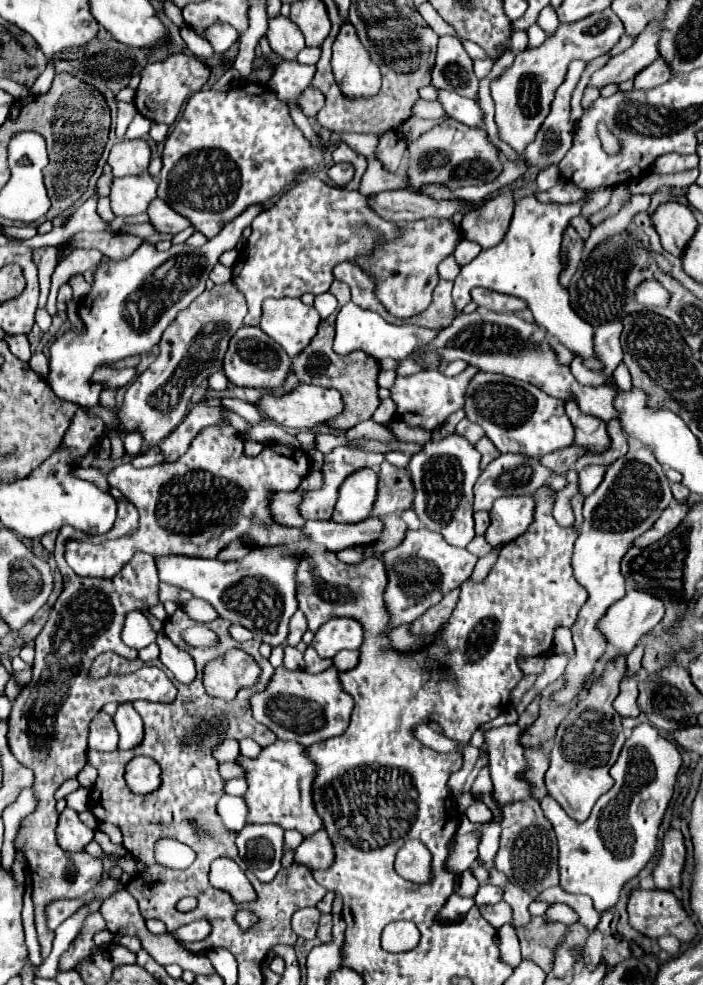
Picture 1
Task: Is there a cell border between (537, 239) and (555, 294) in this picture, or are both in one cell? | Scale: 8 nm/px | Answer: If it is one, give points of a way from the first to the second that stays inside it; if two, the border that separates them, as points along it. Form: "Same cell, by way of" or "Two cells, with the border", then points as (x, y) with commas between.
Same cell, by way of (543, 267)

